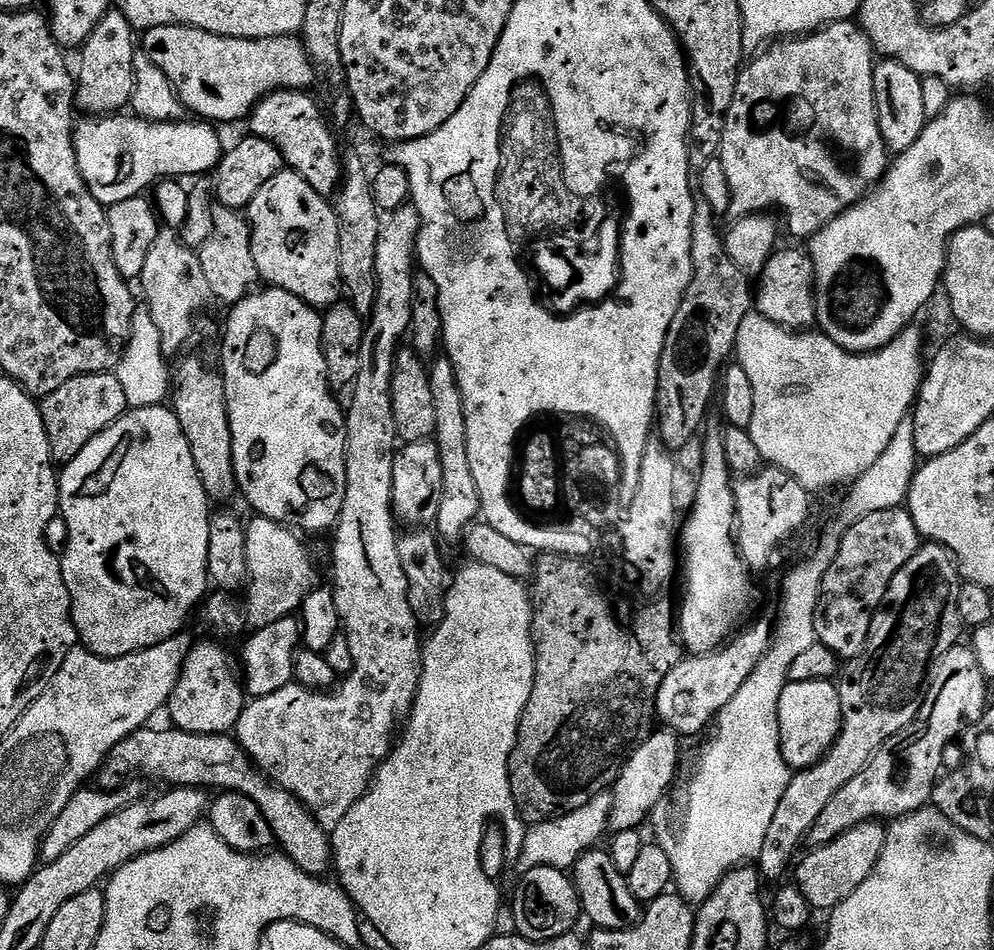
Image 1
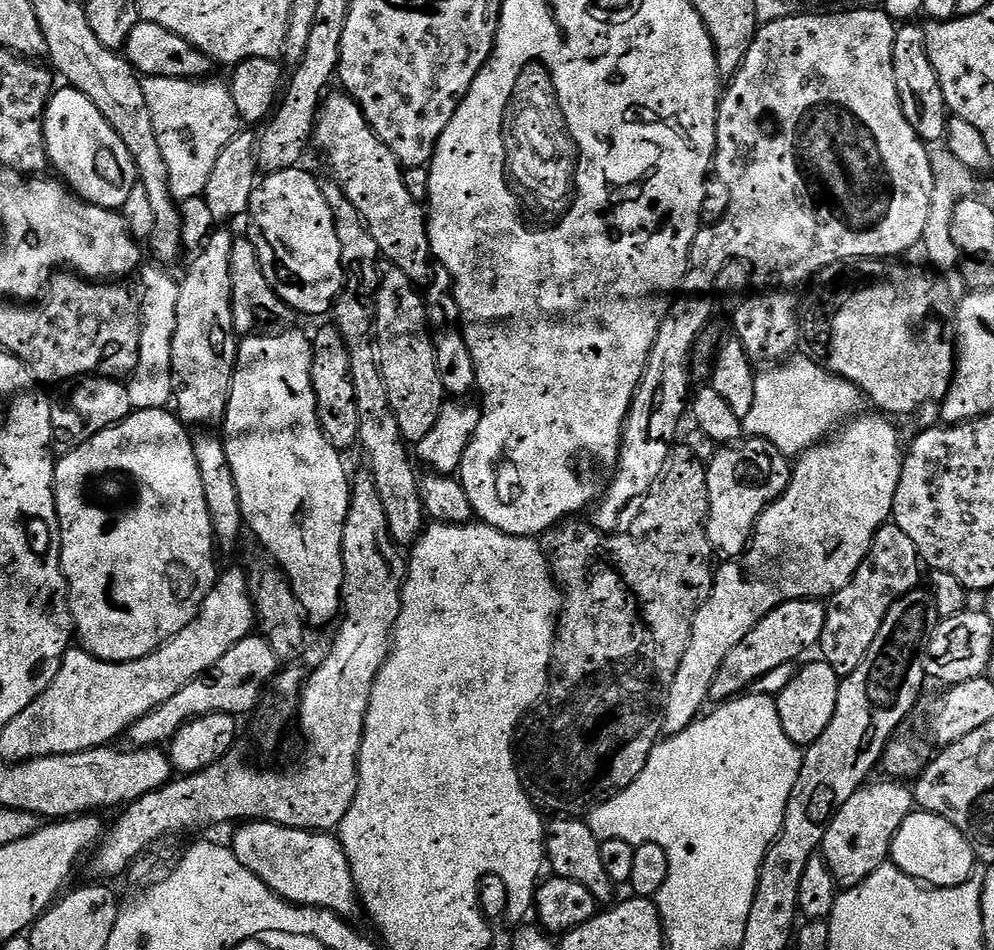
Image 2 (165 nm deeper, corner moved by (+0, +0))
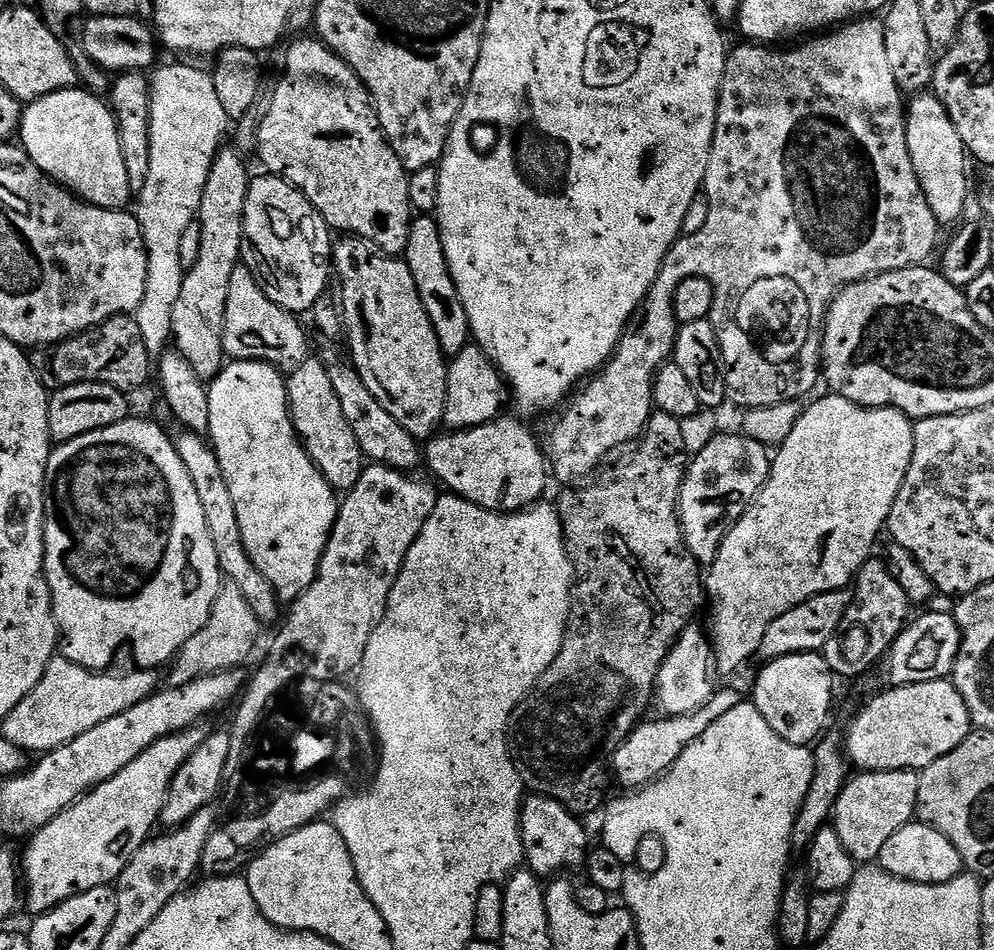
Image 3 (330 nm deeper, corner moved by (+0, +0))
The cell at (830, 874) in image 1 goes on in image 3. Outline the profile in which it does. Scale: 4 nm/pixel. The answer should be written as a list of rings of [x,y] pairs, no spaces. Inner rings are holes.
[[[894,770],[893,772],[860,772],[853,775],[840,791],[830,817],[831,827],[836,829],[846,854],[854,858],[857,865],[868,866],[879,861],[882,846],[892,835],[898,834],[907,824],[913,823],[918,802],[920,772],[916,770]]]

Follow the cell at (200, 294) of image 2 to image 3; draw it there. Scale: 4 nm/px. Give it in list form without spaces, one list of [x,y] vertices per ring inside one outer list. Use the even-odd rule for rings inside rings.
[[[221,149],[211,166],[203,187],[197,221],[202,230],[198,260],[184,275],[182,291],[178,294],[171,318],[172,335],[177,351],[183,354],[203,380],[215,379],[225,363],[222,334],[230,277],[239,267],[240,248],[244,237],[244,206],[250,173],[235,149]]]

